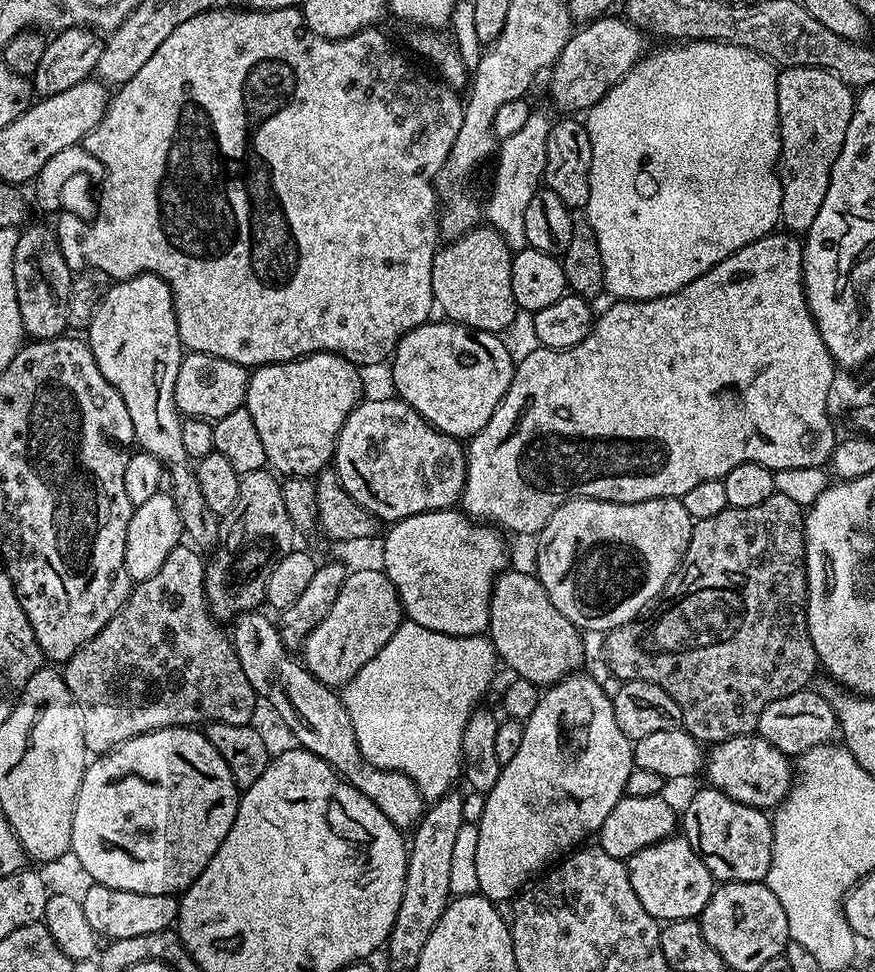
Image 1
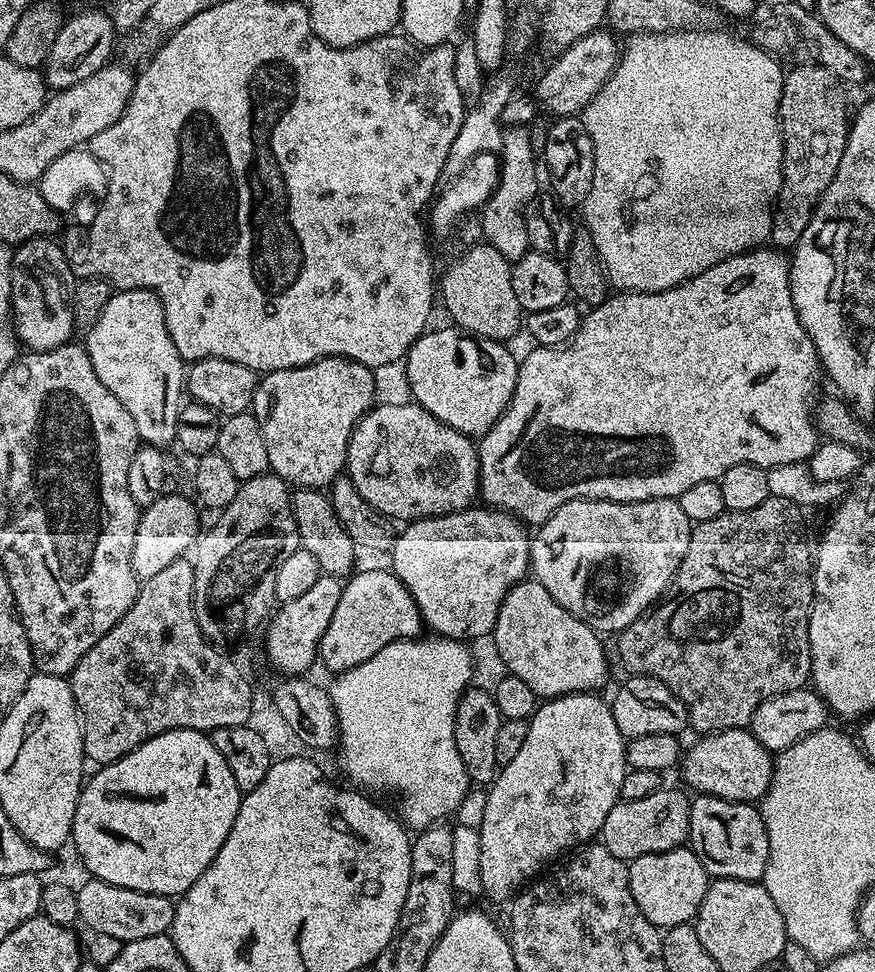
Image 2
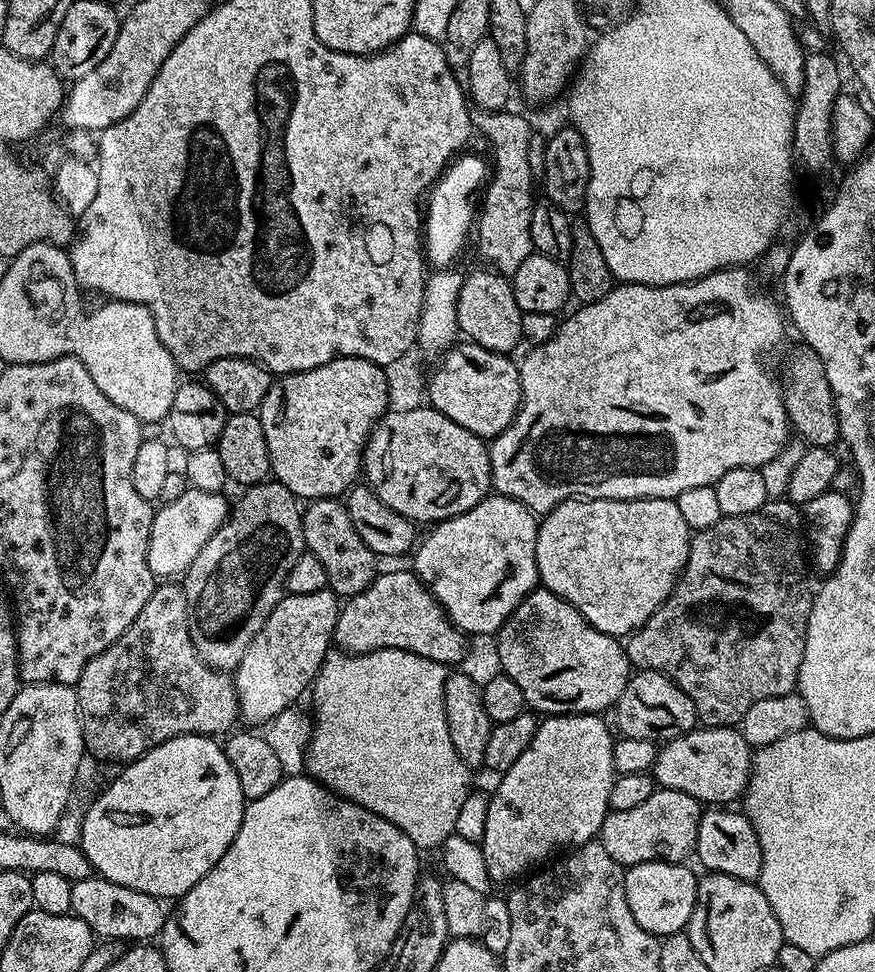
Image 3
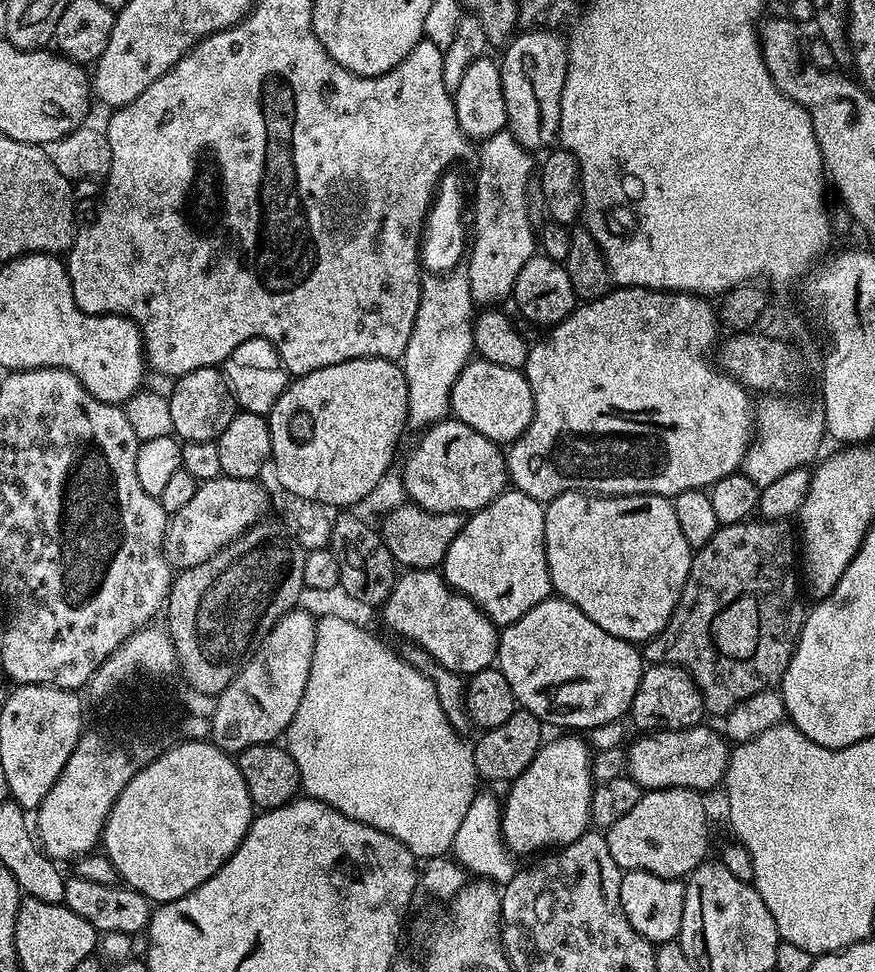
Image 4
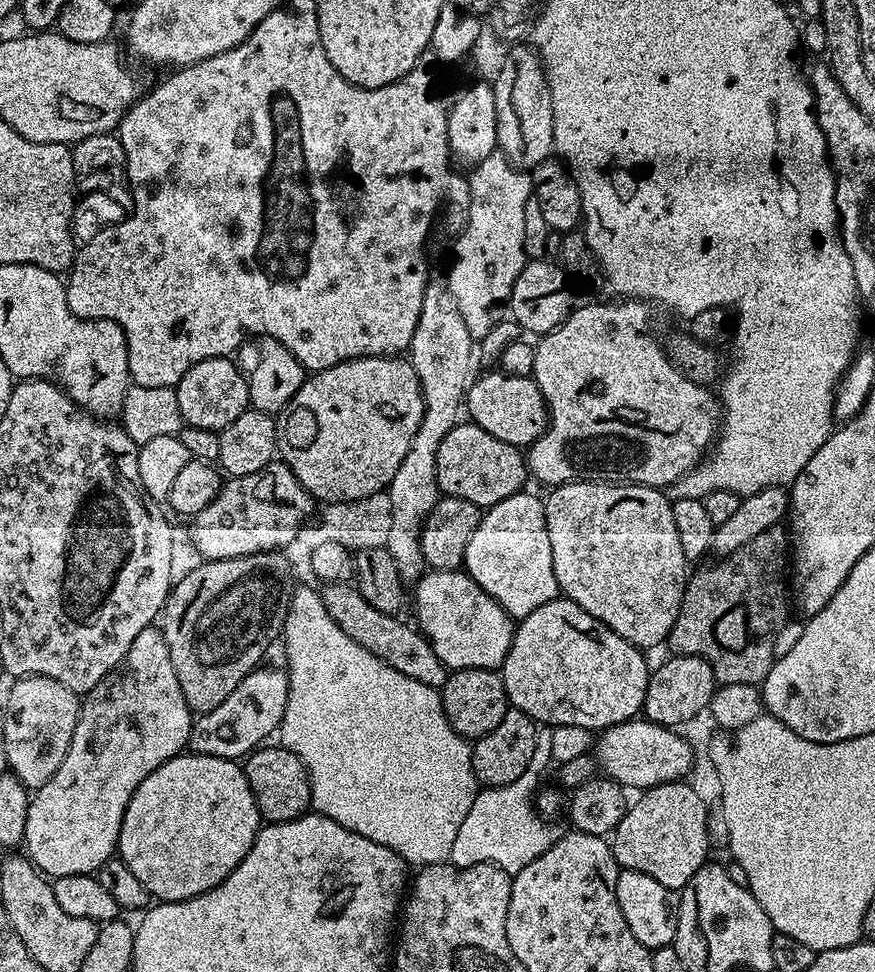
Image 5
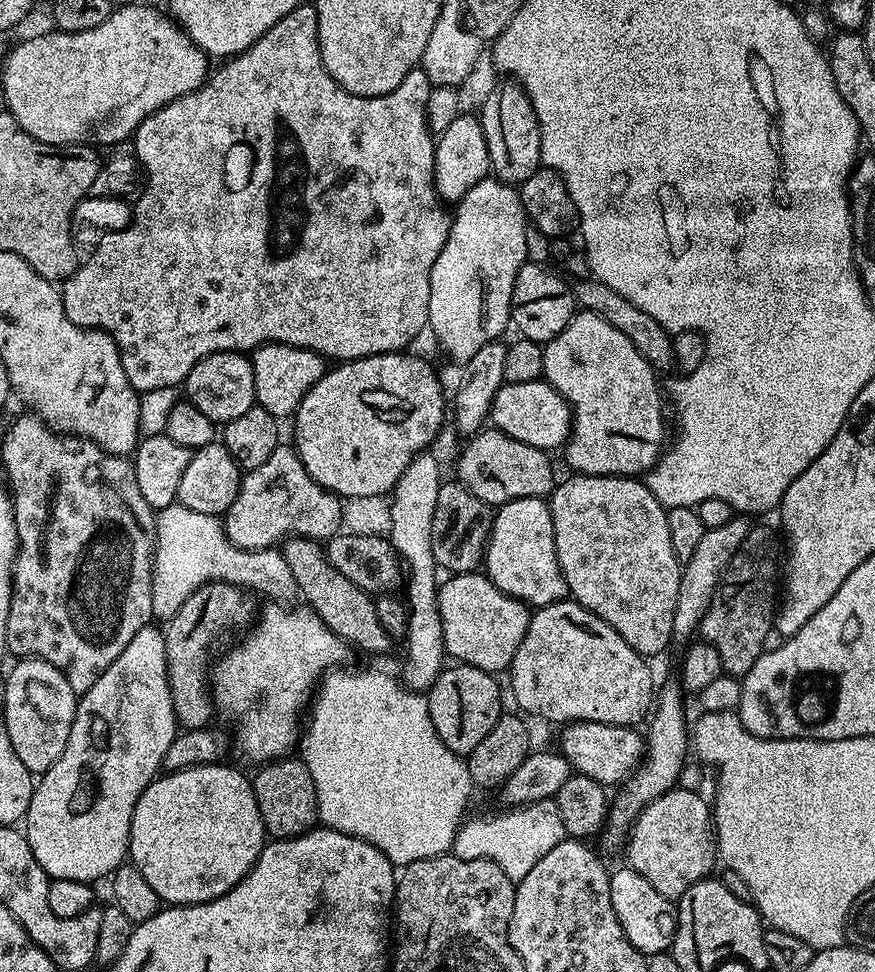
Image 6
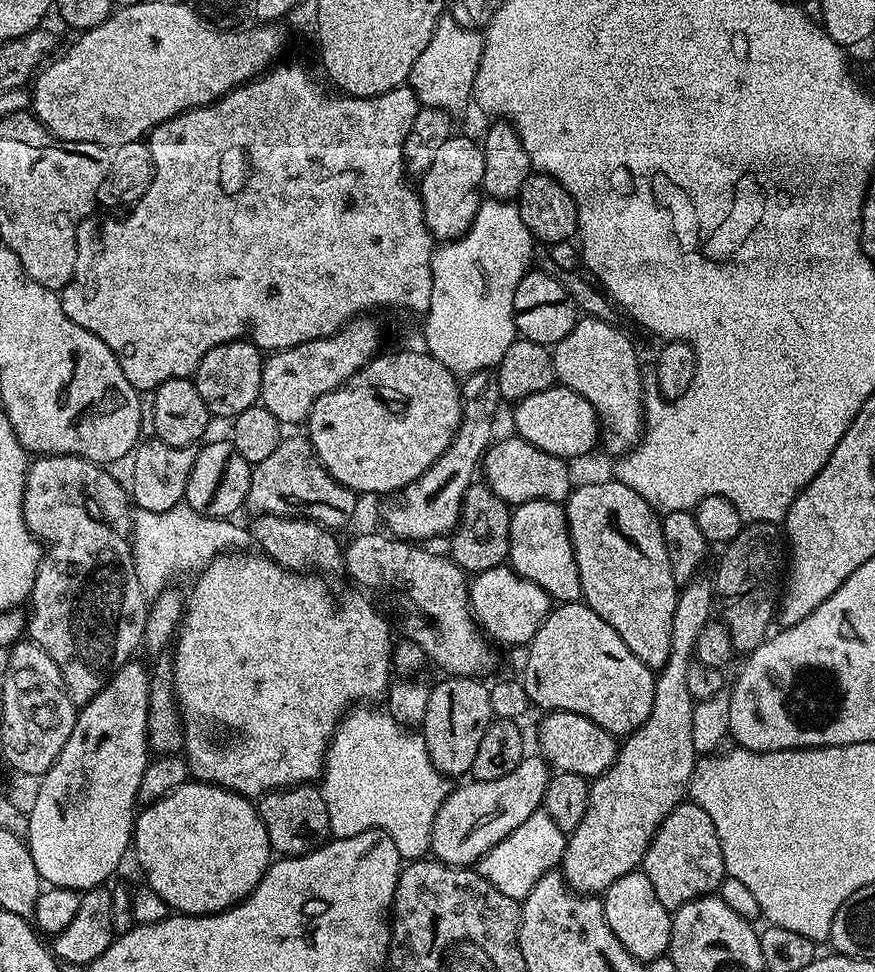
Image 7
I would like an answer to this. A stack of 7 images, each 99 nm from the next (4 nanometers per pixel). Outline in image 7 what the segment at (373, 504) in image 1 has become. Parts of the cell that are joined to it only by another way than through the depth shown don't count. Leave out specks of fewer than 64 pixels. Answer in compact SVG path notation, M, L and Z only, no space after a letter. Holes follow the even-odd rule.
M509 434L505 440L497 439L493 442L484 453L482 480L494 495L502 498L509 506L531 500L549 500L560 504L567 501L574 487L568 464L565 457L546 454L546 450L538 450L538 446L526 442L521 436Z

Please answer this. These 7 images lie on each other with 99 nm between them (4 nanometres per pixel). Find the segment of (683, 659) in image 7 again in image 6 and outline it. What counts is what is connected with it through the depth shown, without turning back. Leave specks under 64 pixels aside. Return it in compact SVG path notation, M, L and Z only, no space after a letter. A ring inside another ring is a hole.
M736 514L733 515L730 522L726 522L723 526L706 528L697 548L694 549L694 554L690 554L690 558L683 561L678 582L678 602L674 606L673 645L687 645L699 633L702 618L706 614L706 610L710 610L710 602L714 598L721 580L724 579L725 570L730 566L734 554L738 554L742 542L746 542L750 527L748 520L747 515ZM679 683L668 684L664 689L657 691L654 696L654 715L651 717L652 725L646 731L646 751L640 767L619 785L617 796L613 795L602 829L604 844L608 848L616 848L628 839L632 823L638 814L654 798L666 794L677 787L680 771L684 768L684 755L690 752L690 720L684 717L685 693ZM656 712L656 717L655 716Z

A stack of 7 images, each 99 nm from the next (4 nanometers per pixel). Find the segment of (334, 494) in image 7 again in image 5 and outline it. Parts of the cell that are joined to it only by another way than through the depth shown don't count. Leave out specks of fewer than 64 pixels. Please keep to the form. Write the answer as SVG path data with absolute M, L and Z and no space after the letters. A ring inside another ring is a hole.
M282 462L262 466L254 474L233 476L220 485L220 493L210 501L197 516L191 517L190 539L196 552L205 561L229 560L239 556L249 556L255 552L275 552L287 549L287 544L300 532L304 519L312 512L314 501L308 491L294 478L294 474Z

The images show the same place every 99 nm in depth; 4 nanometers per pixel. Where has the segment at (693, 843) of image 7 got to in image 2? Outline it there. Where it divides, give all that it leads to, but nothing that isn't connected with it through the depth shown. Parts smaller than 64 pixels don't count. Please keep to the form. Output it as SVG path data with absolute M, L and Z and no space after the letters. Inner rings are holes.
M661 786L654 794L650 794L646 798L620 800L610 810L610 814L606 814L606 822L600 828L602 843L606 846L606 850L610 850L610 854L614 854L614 858L625 862L637 860L646 854L662 854L675 848L685 847L691 830L689 805L689 797L684 797L678 789L668 788L668 786Z

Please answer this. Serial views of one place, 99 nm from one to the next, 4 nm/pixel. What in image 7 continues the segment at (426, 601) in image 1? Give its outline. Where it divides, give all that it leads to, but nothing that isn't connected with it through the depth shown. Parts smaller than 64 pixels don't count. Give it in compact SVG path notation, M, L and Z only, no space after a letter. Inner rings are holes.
M531 500L515 505L511 513L507 563L513 571L522 580L536 583L553 601L579 601L582 582L563 507L549 500Z

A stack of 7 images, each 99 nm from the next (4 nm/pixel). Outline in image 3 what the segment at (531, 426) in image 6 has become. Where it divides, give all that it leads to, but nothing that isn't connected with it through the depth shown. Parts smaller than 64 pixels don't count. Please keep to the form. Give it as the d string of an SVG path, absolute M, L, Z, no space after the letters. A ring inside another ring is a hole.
M463 343L449 347L439 357L440 365L433 370L432 377L427 377L426 396L431 407L458 422L458 426L466 426L475 436L491 438L512 424L520 408L520 370L511 355Z

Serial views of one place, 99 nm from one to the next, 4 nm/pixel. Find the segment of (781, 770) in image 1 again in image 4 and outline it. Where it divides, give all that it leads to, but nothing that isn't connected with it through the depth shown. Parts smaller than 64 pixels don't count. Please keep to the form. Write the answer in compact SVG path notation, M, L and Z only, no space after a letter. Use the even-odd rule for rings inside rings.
M697 726L673 732L649 732L627 745L627 775L642 790L654 788L695 788L705 790L723 785L728 769L730 744L719 731Z

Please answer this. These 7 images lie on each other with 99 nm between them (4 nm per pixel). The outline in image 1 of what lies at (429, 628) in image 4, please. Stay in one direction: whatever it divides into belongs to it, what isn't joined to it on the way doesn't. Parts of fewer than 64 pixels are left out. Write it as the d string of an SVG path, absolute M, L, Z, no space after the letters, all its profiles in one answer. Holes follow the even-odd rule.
M379 567L349 571L342 590L338 590L338 598L334 598L334 606L330 606L330 614L304 640L302 663L321 684L339 689L349 684L354 674L394 638L401 623L400 599L388 575Z

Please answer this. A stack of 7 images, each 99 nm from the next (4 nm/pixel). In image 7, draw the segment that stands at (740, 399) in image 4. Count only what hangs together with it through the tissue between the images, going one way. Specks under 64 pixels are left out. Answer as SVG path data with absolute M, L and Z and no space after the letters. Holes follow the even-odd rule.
M580 318L577 319L574 330L570 330L570 334L566 334L566 338L562 338L562 342L558 342L552 349L552 365L556 371L556 380L559 381L561 385L570 390L574 390L578 394L582 394L582 398L586 398L586 402L592 404L592 409L596 411L596 419L600 421L601 429L604 433L602 436L602 448L612 455L612 458L619 458L632 451L640 442L641 435L646 427L646 412L644 416L644 384L640 381L640 360L636 357L636 348L619 332L617 325L615 323L608 323L606 321L600 321L591 318Z

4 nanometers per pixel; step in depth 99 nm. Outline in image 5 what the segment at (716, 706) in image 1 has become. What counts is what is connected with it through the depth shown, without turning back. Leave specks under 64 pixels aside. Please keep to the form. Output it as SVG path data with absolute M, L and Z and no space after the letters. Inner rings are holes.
M777 526L775 528L771 528L770 530L765 530L764 533L758 534L758 538L754 538L754 542L746 542L746 546L742 546L738 550L734 550L733 552L727 553L723 558L717 559L720 560L717 564L708 564L705 563L703 566L705 568L700 568L691 573L688 577L688 587L684 589L684 601L682 602L682 606L678 610L678 618L674 622L674 626L670 630L670 634L668 635L668 639L666 641L666 648L669 648L667 651L671 653L673 656L701 656L703 660L710 666L710 670L714 670L714 678L716 679L717 685L722 684L754 684L757 686L763 685L764 679L766 678L766 674L770 674L770 670L772 669L772 663L775 662L776 657L778 655L778 647L776 648L776 639L780 636L780 631L784 628L784 623L788 620L788 600L790 604L790 536L787 531L783 532L783 527Z

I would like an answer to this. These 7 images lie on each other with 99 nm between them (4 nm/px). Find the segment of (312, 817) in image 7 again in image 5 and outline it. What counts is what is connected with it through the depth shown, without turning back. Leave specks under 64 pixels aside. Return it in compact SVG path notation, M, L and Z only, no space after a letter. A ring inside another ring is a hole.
M261 746L243 761L242 767L250 782L254 802L260 811L261 821L269 824L290 822L305 815L312 808L312 791L310 778L303 762L289 748Z

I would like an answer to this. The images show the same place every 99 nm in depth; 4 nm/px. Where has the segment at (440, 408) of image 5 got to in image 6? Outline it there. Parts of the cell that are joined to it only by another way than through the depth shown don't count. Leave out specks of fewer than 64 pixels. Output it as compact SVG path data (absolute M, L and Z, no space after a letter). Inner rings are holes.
M424 451L411 460L392 491L391 530L388 539L403 562L406 571L405 603L408 605L408 653L404 656L404 669L398 672L405 688L427 693L446 664L442 620L437 608L439 592L438 565L433 552L434 506L442 487L440 468L431 451Z

